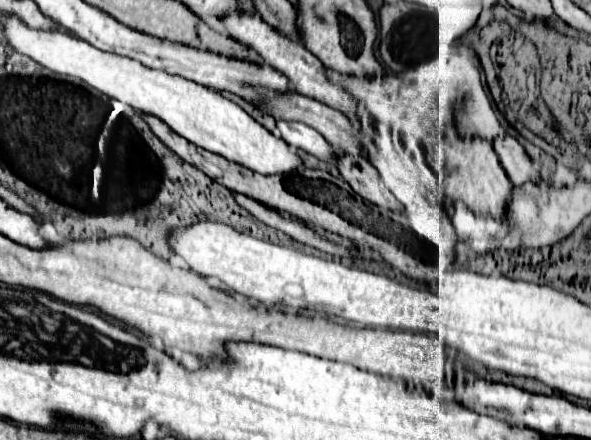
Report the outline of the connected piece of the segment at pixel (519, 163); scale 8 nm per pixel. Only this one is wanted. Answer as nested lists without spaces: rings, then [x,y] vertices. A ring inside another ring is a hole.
[[[504,133],[498,141],[494,141],[494,151],[498,153],[500,157],[500,163],[508,175],[508,179],[514,183],[514,187],[522,187],[526,183],[526,179],[538,183],[540,181],[540,175],[530,169],[530,159],[528,155],[524,153],[522,145],[512,139],[508,133]]]

